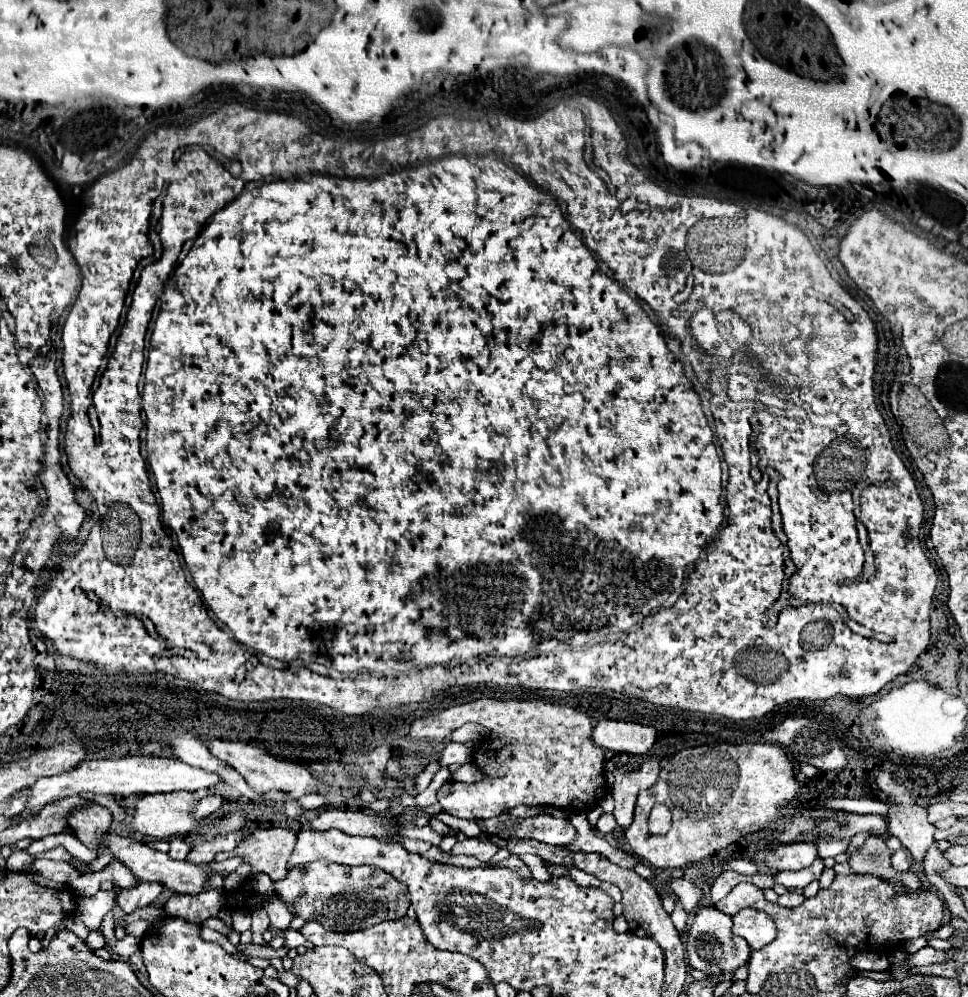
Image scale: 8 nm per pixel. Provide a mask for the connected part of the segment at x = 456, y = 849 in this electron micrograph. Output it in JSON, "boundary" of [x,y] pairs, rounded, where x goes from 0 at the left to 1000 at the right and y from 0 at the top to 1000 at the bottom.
{"boundary":[[[482,841],[478,845],[472,845],[468,849],[468,857],[482,857],[482,859],[491,859],[499,865],[505,865],[511,857],[515,855],[515,849],[497,841]]]}

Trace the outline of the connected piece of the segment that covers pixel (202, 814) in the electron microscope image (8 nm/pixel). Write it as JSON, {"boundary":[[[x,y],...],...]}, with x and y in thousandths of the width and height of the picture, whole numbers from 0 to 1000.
{"boundary":[[[212,800],[210,804],[206,804],[206,808],[204,808],[204,814],[201,814],[201,820],[206,822],[206,820],[214,820],[214,818],[218,818],[222,812],[226,812],[228,810],[228,806],[230,806],[230,802],[228,800]]]}

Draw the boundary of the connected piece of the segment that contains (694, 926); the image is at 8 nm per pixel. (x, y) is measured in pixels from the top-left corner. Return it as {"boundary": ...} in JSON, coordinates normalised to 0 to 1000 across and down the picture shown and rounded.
{"boundary":[[[724,911],[716,919],[712,929],[710,957],[712,957],[714,971],[724,973],[728,977],[751,977],[772,967],[776,959],[776,951],[772,949],[770,941],[763,941],[755,935],[755,919],[743,915],[741,911]]]}

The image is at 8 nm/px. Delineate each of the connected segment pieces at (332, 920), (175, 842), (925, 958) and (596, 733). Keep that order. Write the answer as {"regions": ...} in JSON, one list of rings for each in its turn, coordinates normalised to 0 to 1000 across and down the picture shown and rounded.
{"regions":[[[[338,863],[319,865],[315,869],[305,869],[296,877],[294,883],[288,883],[282,887],[282,893],[288,897],[288,901],[296,907],[305,909],[305,917],[315,923],[327,923],[338,933],[346,935],[365,935],[365,933],[377,933],[383,931],[396,923],[412,923],[420,917],[425,901],[420,895],[420,889],[410,885],[404,877],[387,871],[387,869],[352,869]]],[[[179,841],[176,844],[174,858],[180,863],[191,863],[196,854],[195,847],[190,841]]],[[[951,951],[949,955],[941,957],[939,959],[939,965],[945,967],[945,969],[958,969],[958,967],[964,967],[964,965],[976,965],[978,963],[978,957],[972,955],[972,953],[966,953],[966,951]]],[[[621,722],[613,732],[613,742],[637,756],[668,756],[677,746],[677,730],[662,728],[656,724],[642,722]]]]}

